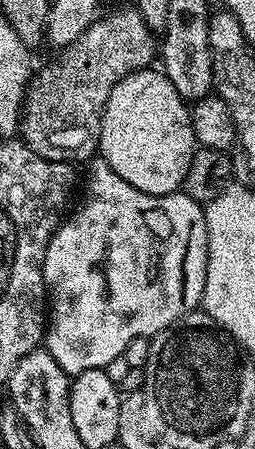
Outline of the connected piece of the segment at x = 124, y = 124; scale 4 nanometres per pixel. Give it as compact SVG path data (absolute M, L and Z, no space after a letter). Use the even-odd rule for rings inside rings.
M148 68L133 72L121 79L113 88L113 92L109 92L109 100L105 104L103 119L99 125L98 153L102 161L106 162L107 169L114 172L115 177L125 180L125 184L141 192L149 192L149 196L176 193L189 172L189 164L196 149L188 103L177 92L177 88L173 88L162 69Z

